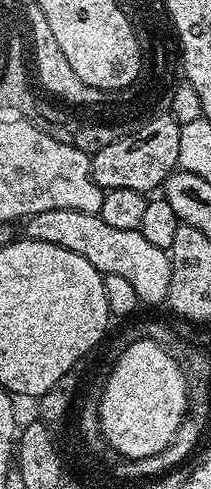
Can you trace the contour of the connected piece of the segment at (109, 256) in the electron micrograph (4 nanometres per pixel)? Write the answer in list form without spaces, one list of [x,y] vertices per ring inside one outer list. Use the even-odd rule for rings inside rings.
[[[73,209],[38,211],[27,218],[23,225],[23,236],[27,240],[66,247],[66,251],[74,251],[74,255],[82,255],[82,259],[86,259],[86,263],[94,266],[101,275],[109,273],[122,275],[122,279],[130,279],[134,291],[138,291],[140,300],[145,306],[163,306],[167,302],[172,274],[172,258],[169,250],[154,247],[154,243],[147,241],[146,235],[142,235],[139,229],[121,231],[119,227],[110,227],[110,223],[102,220],[99,213]]]

